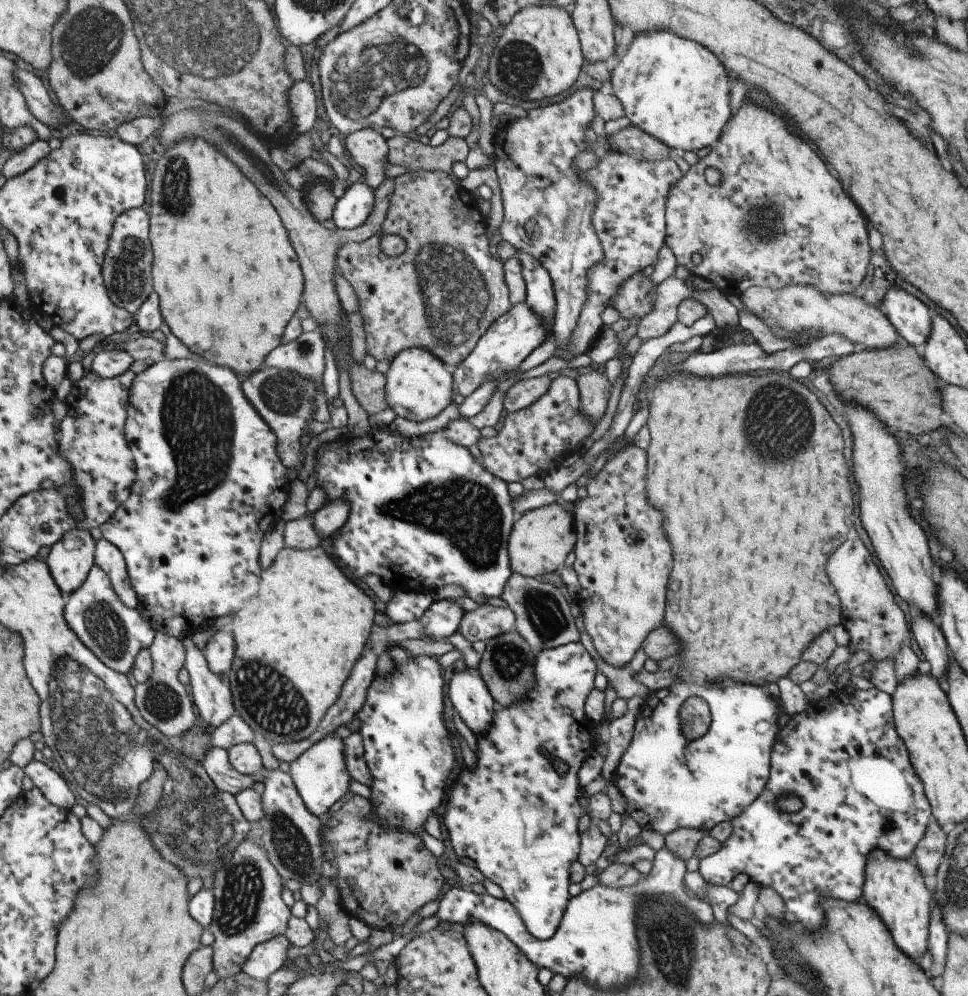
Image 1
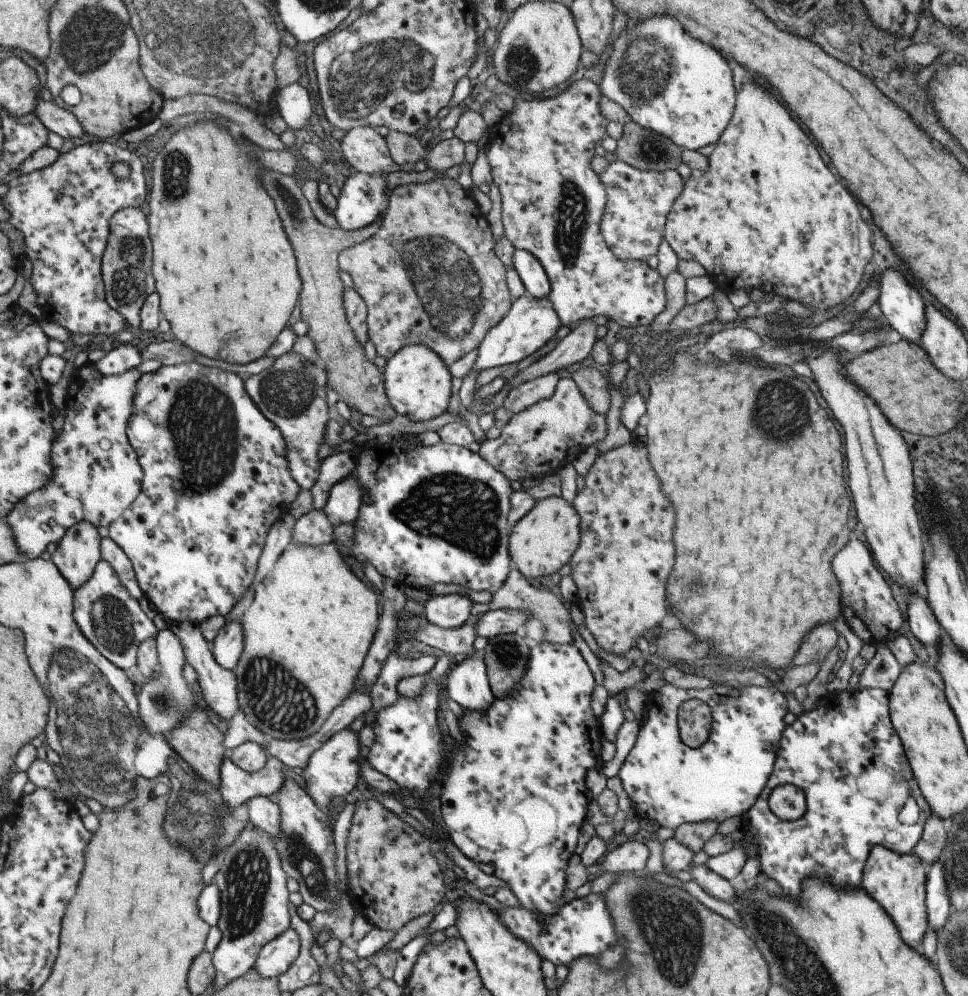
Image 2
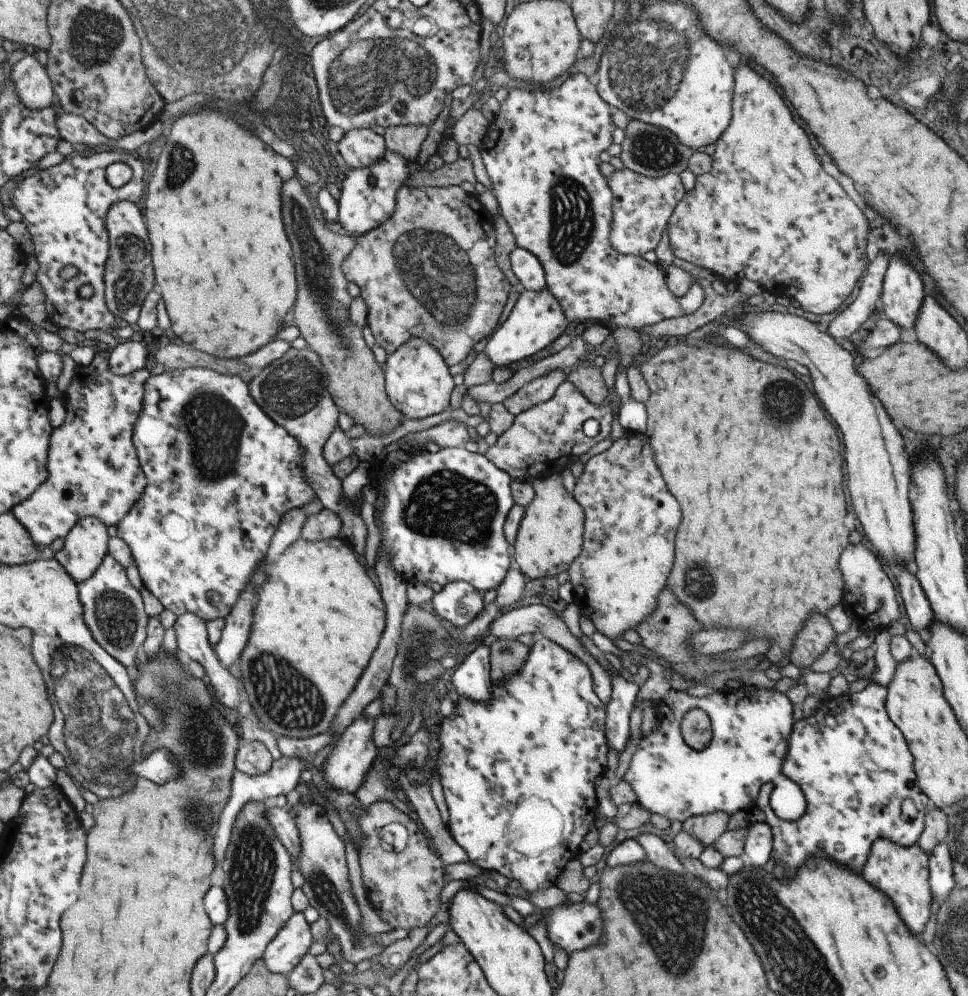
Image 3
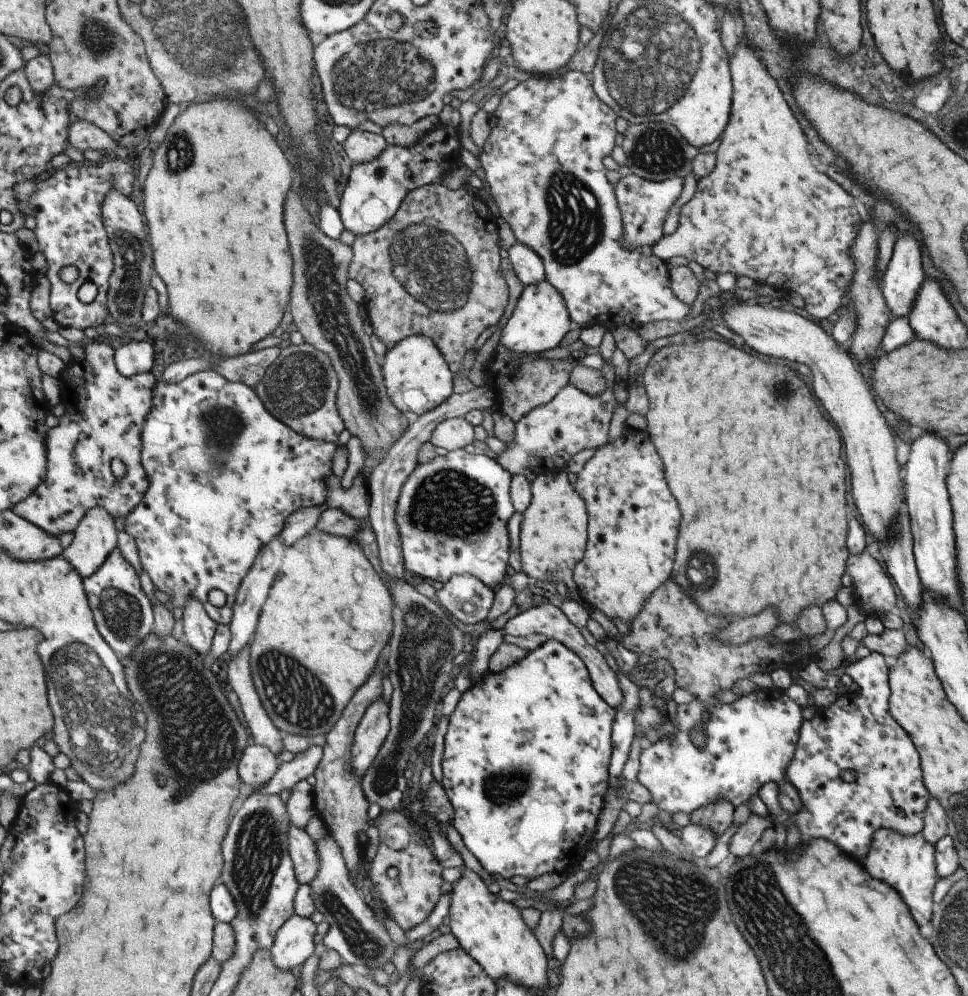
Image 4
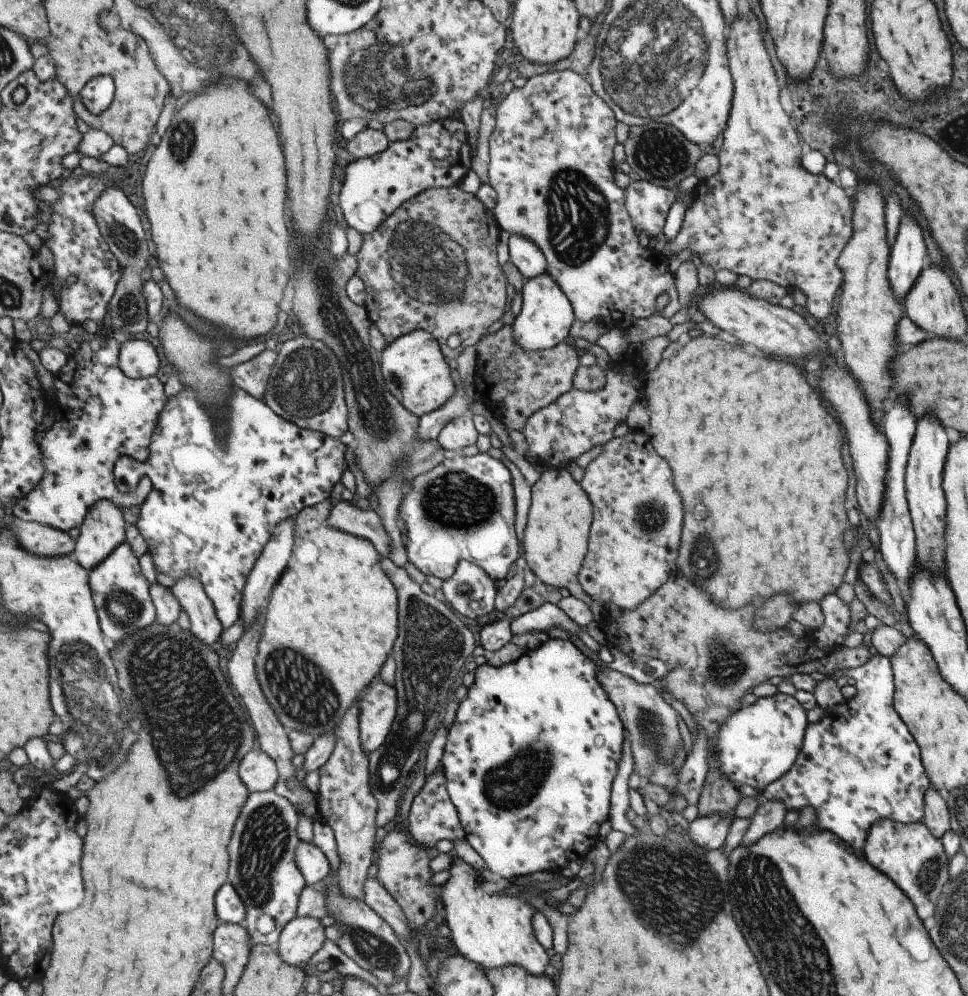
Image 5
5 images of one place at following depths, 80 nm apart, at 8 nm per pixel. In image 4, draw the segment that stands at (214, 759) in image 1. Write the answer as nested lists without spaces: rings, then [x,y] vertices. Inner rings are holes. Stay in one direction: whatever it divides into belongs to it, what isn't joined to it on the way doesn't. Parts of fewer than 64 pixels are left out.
[[[315,745],[305,752],[299,753],[290,763],[281,763],[272,781],[262,789],[253,789],[244,784],[244,797],[249,792],[261,791],[262,793],[281,794],[282,790],[291,789],[300,781],[316,774],[324,755],[324,746]]]

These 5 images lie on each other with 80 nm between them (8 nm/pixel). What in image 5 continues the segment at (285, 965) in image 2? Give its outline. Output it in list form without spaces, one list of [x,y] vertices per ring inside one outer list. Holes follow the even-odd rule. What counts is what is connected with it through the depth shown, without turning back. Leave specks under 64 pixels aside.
[[[295,917],[279,941],[283,960],[292,965],[309,962],[325,944],[325,926],[320,918]]]

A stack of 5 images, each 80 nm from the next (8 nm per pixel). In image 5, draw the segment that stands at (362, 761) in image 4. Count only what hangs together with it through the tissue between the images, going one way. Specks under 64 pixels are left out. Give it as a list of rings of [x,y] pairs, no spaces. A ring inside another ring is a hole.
[[[377,677],[361,695],[358,704],[360,705],[360,735],[364,751],[370,758],[370,754],[387,740],[393,730],[398,711],[397,689],[394,685],[389,686],[387,682],[383,682]]]

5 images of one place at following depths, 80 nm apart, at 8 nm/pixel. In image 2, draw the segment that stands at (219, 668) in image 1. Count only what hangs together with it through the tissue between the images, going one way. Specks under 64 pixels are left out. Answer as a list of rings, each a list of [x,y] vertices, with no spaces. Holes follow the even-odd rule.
[[[241,618],[227,622],[219,630],[211,646],[215,658],[223,668],[235,670],[243,656],[245,637]]]

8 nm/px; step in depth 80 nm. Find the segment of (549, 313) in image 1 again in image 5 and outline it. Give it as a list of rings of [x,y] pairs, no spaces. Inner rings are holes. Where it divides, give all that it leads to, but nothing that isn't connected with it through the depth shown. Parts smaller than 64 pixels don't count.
[[[513,233],[509,237],[508,246],[510,260],[525,275],[526,280],[548,270],[545,253],[528,236]]]

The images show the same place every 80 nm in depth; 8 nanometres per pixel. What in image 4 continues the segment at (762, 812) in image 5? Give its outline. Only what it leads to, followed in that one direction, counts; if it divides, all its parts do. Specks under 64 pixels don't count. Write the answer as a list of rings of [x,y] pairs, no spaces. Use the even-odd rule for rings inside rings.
[[[751,813],[749,818],[739,826],[737,832],[731,837],[729,843],[730,853],[736,858],[748,855],[751,850],[755,850],[753,845],[761,838],[763,830],[773,827],[774,822],[771,815],[767,814],[761,817]]]

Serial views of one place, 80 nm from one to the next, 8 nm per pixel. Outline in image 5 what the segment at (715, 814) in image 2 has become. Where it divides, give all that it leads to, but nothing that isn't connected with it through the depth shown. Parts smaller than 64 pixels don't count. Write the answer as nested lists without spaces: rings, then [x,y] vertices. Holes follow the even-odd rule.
[[[778,692],[771,697],[759,697],[755,703],[741,706],[737,712],[723,721],[713,743],[708,742],[700,725],[697,725],[699,737],[695,742],[692,741],[692,751],[686,755],[679,775],[673,773],[671,763],[655,763],[654,772],[647,782],[665,786],[670,795],[674,790],[678,790],[685,797],[687,804],[697,804],[708,762],[715,759],[718,769],[736,789],[742,784],[747,784],[760,791],[765,785],[783,777],[799,754],[808,723],[805,712],[794,696]]]

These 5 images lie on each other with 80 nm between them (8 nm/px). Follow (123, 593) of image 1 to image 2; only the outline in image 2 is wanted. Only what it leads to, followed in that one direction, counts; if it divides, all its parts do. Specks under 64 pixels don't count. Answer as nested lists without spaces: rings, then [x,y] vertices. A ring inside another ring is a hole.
[[[111,537],[102,538],[102,558],[117,571],[123,584],[129,589],[134,599],[139,600],[144,595],[139,584],[136,570],[131,557]]]

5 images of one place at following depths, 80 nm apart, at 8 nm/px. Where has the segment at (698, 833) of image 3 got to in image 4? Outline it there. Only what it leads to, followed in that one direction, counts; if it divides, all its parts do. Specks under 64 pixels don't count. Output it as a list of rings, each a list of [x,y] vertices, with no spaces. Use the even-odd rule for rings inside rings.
[[[719,799],[690,812],[690,823],[709,827],[719,836],[732,823],[733,812],[734,806],[727,799]]]

